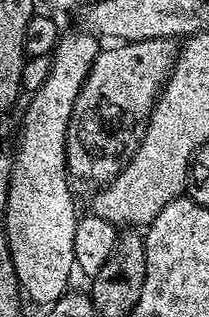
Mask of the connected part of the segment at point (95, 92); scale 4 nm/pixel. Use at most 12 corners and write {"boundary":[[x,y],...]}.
{"boundary":[[174,39],[93,62],[67,126],[67,175],[106,186],[141,146]]}

